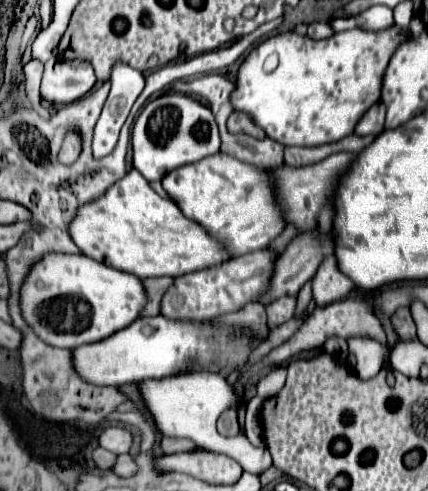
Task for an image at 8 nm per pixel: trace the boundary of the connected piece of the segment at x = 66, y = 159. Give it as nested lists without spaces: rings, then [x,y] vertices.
[[[68,131],[66,137],[64,137],[64,143],[62,143],[62,149],[60,149],[60,161],[64,165],[70,165],[78,159],[82,151],[82,137],[78,131]]]

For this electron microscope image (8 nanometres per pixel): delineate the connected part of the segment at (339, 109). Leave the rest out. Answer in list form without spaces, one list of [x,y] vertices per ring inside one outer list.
[[[392,25],[378,33],[366,29],[348,29],[334,33],[328,39],[314,41],[298,33],[280,33],[260,43],[242,63],[238,71],[238,83],[232,93],[232,105],[238,111],[246,111],[266,131],[266,135],[282,145],[314,147],[334,143],[354,133],[360,117],[374,103],[380,101],[382,81],[386,67],[398,49],[408,39],[406,29]]]

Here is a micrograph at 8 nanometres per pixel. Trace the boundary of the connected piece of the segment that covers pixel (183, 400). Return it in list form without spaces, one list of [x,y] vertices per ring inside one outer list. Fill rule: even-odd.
[[[188,373],[188,375],[176,375],[176,377],[166,377],[166,379],[150,379],[140,383],[140,391],[144,397],[144,403],[154,417],[160,433],[164,437],[186,437],[192,439],[200,449],[212,451],[212,453],[222,453],[232,457],[242,465],[244,471],[260,475],[272,465],[272,457],[268,449],[258,449],[254,447],[244,433],[236,437],[224,437],[216,431],[216,419],[232,409],[242,405],[242,397],[234,393],[230,383],[218,375],[218,373]]]

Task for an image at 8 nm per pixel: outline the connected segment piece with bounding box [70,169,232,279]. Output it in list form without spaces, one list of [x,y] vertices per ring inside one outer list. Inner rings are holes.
[[[136,169],[128,171],[120,181],[116,181],[98,201],[92,201],[90,205],[78,209],[78,217],[74,217],[74,221],[70,223],[70,237],[82,249],[84,255],[114,269],[134,273],[140,279],[162,275],[180,277],[186,273],[220,265],[232,257],[224,243],[210,237],[210,233],[200,223],[184,217],[184,213],[174,201],[160,197]]]

